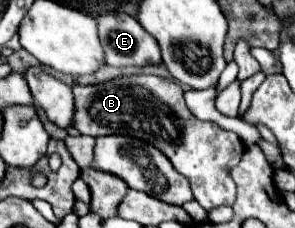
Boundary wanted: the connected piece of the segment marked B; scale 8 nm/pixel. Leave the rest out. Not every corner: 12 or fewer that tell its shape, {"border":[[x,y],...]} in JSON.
{"border":[[178,83],[74,85],[80,135],[166,153],[206,211],[234,203],[244,143],[188,111]]}

